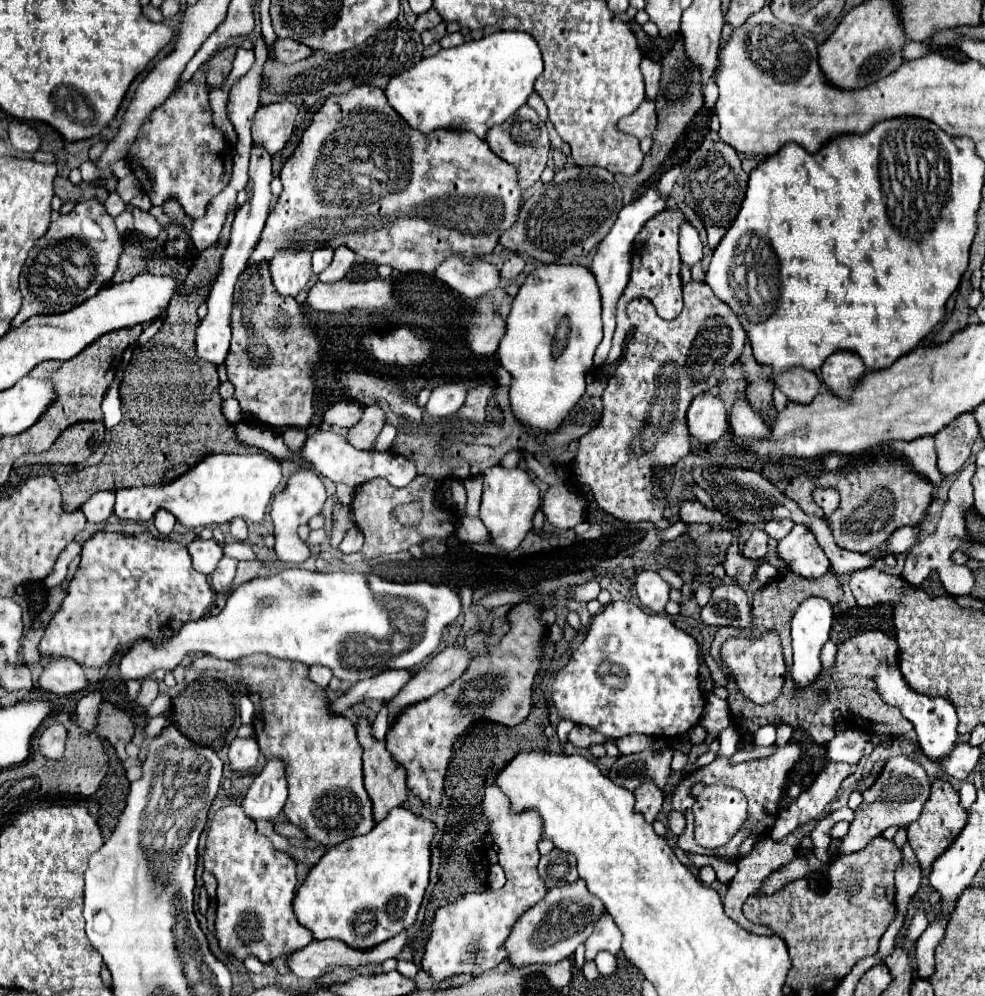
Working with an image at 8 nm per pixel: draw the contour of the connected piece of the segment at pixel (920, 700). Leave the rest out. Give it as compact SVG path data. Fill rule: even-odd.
M881 660L881 664L877 666L877 692L881 696L883 702L887 702L889 706L895 706L901 710L901 714L905 718L909 718L909 722L915 726L917 732L917 740L925 752L925 756L929 760L937 760L941 756L945 756L947 752L951 752L955 740L957 740L957 714L955 714L955 706L953 702L949 702L949 698L929 698L927 694L917 694L917 690L913 690L901 670L899 664L891 664L889 660Z

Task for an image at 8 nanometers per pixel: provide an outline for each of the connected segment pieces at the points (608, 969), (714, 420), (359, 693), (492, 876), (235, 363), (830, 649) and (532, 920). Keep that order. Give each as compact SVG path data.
M607 952L597 954L595 964L597 964L597 968L599 968L599 972L601 972L603 976L613 974L613 972L615 972L615 968L617 968L617 960L615 960L615 956L613 956L613 954L607 954Z
M699 394L687 410L687 426L689 434L703 444L719 440L729 428L729 416L721 398L713 394Z
M383 670L381 674L361 680L355 686L351 686L345 692L345 696L331 702L331 710L335 714L343 714L347 708L361 702L363 698L379 698L379 700L389 702L389 698L401 692L401 686L405 686L409 678L413 678L411 670Z
M499 864L491 865L491 870L489 870L489 888L491 890L499 890L505 882L506 876L503 874L503 868Z
M261 262L257 268L247 266L241 272L235 284L231 328L233 338L225 368L229 382L235 386L233 398L241 404L243 412L271 428L309 426L315 414L311 368L319 360L319 342L313 338L313 330L295 298L281 298L277 290L273 290L269 262Z
M827 640L827 642L823 644L823 648L821 648L821 662L823 662L823 668L825 668L825 670L833 664L835 652L837 652L835 642L833 642L833 640Z
M577 880L573 884L565 884L559 888L549 888L545 898L525 910L517 924L513 926L505 950L507 950L507 962L511 966L527 966L535 962L553 964L559 962L575 952L575 948L585 942L593 930L593 922L601 916L603 904L597 896L593 896L583 880Z

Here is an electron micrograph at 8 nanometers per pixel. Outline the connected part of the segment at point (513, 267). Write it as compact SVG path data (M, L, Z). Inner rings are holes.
M513 254L513 256L507 256L505 258L505 262L503 262L503 266L501 266L501 280L503 282L511 282L511 280L515 280L525 267L525 261L521 256L517 256L517 254Z

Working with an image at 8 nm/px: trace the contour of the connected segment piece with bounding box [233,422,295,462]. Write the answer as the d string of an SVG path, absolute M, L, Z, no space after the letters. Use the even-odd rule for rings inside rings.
M239 422L233 424L233 430L235 430L235 440L243 446L255 446L259 450L267 450L279 460L289 460L289 462L295 460L295 452L283 442L283 438L263 424Z

